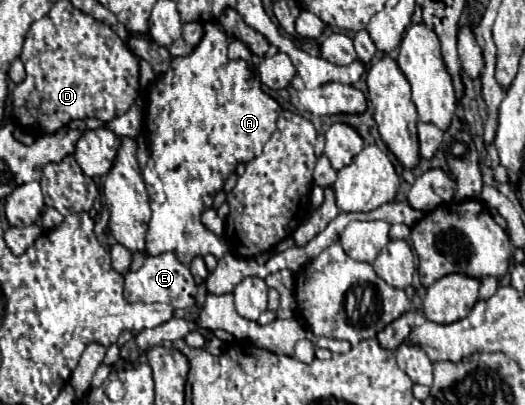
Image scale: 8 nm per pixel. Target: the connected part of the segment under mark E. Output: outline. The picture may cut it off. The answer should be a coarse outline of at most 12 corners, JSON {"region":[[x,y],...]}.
{"region":[[174,253],[128,271],[124,299],[186,309],[198,285]]}

